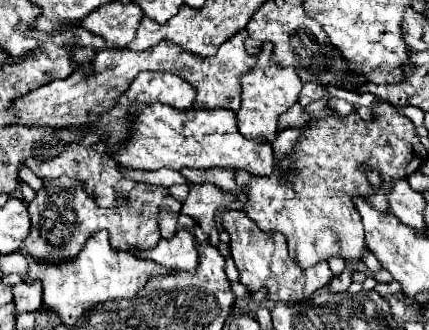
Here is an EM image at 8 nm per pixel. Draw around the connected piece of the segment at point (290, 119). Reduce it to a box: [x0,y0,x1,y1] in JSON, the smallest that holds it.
[281,103,309,127]

